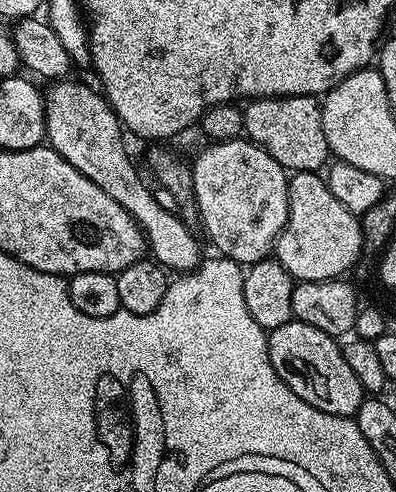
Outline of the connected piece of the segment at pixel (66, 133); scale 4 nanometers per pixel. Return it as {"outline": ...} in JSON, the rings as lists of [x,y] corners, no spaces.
{"outline":[[[55,81],[51,85],[54,87],[45,91],[45,141],[57,154],[64,156],[64,160],[68,160],[68,164],[72,164],[76,172],[84,172],[84,176],[88,176],[88,180],[92,180],[96,188],[104,188],[104,192],[108,192],[108,196],[112,196],[112,200],[116,200],[120,208],[134,217],[146,235],[146,245],[153,261],[170,272],[196,269],[204,251],[194,239],[195,231],[175,211],[165,210],[156,200],[154,190],[146,187],[141,172],[134,167],[134,162],[126,151],[127,135],[122,121],[107,102],[106,95],[95,87],[94,91],[82,82],[70,81]]]}

